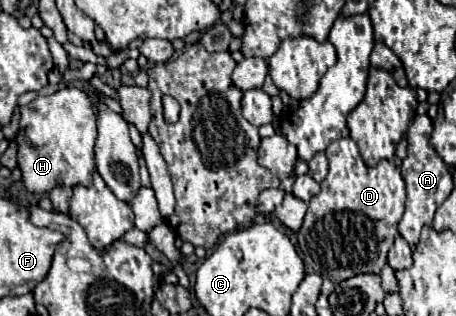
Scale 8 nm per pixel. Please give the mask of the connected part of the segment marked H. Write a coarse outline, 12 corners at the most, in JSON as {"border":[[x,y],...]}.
{"border":[[66,86],[20,108],[30,192],[90,186],[96,108]]}

